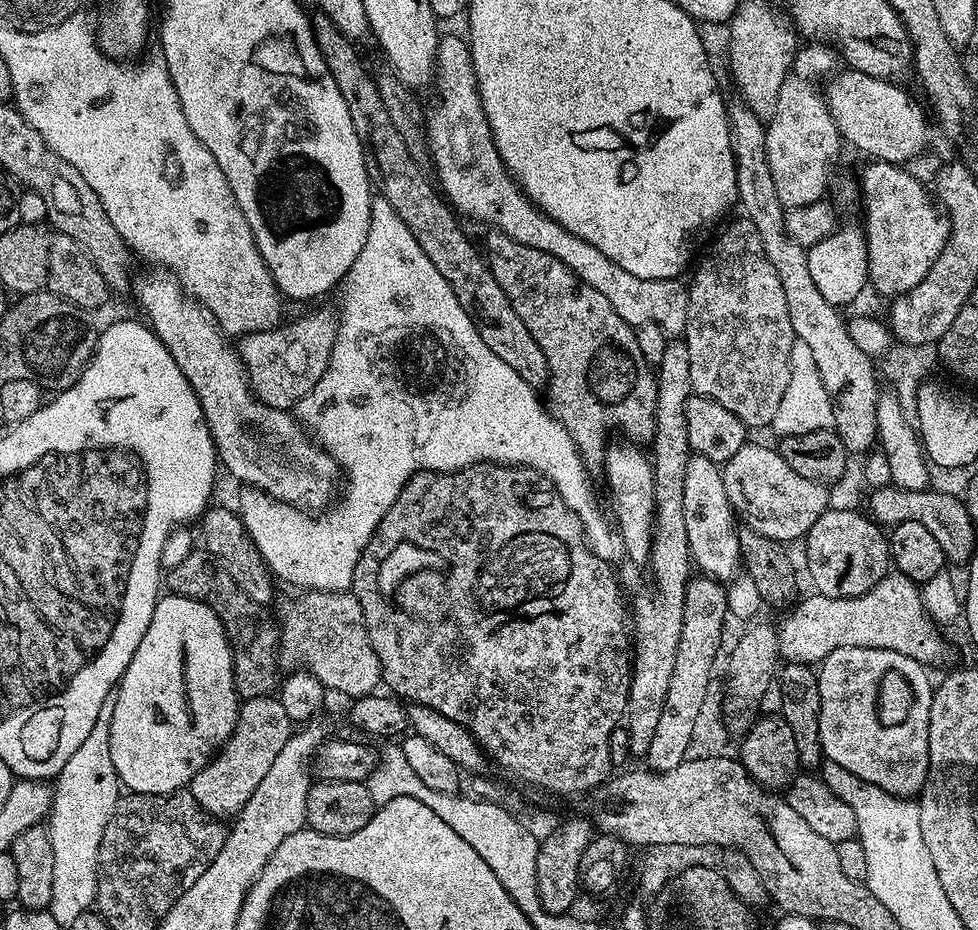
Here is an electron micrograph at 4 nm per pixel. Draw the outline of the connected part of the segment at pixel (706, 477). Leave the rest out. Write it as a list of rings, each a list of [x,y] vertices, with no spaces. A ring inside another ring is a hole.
[[[705,456],[689,457],[685,475],[685,493],[683,494],[683,509],[686,519],[686,534],[689,555],[695,567],[703,574],[721,582],[730,582],[739,575],[742,568],[740,559],[740,532],[736,530],[737,519],[732,511],[729,499],[726,498],[726,488],[723,471],[717,464],[710,462]]]

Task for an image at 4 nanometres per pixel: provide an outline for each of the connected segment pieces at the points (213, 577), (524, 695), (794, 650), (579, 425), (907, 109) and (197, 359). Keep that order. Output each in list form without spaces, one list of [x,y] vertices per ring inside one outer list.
[[[193,550],[178,566],[167,569],[167,591],[173,596],[185,596],[202,602],[214,610],[224,627],[224,636],[232,651],[232,677],[236,683],[236,694],[241,701],[259,696],[271,696],[277,691],[278,645],[280,633],[275,619],[267,616],[261,605],[255,604],[226,574],[207,552]]]
[[[472,464],[468,468],[461,468],[458,472],[416,472],[410,477],[406,486],[402,486],[398,498],[394,498],[394,506],[390,506],[390,510],[386,510],[382,522],[378,522],[366,550],[362,550],[362,554],[354,566],[354,578],[350,591],[353,596],[358,598],[358,602],[362,606],[362,614],[366,618],[366,630],[370,634],[370,646],[374,646],[374,654],[378,654],[380,675],[386,688],[388,684],[387,691],[389,693],[395,694],[401,701],[408,704],[421,704],[427,708],[433,708],[438,714],[458,722],[480,743],[480,747],[484,749],[485,753],[491,759],[493,756],[514,779],[521,780],[524,784],[533,784],[534,787],[541,788],[544,792],[553,792],[556,796],[576,796],[579,792],[589,791],[588,793],[591,793],[609,779],[610,773],[613,771],[613,769],[611,770],[612,731],[619,724],[621,727],[628,712],[628,691],[632,681],[630,624],[626,619],[626,600],[624,604],[623,598],[620,597],[620,584],[616,581],[615,574],[612,573],[612,567],[613,565],[609,561],[598,558],[592,553],[592,549],[588,547],[588,539],[584,537],[582,522],[578,522],[574,510],[570,510],[570,506],[566,506],[566,502],[562,502],[555,484],[551,480],[547,480],[541,472],[533,468],[521,468],[507,464]]]
[[[898,571],[883,576],[878,586],[864,596],[830,598],[817,595],[815,599],[816,612],[812,608],[800,608],[778,626],[780,655],[789,664],[816,666],[834,654],[834,650],[846,650],[850,646],[894,650],[925,666],[933,666],[944,654],[941,629],[925,608],[919,585]]]
[[[492,230],[489,233],[488,252],[486,248],[488,268],[546,356],[549,363],[546,407],[576,443],[584,465],[590,470],[603,465],[610,443],[608,435],[612,431],[621,432],[624,435],[621,437],[637,446],[647,445],[656,429],[656,374],[644,360],[636,328],[625,322],[614,306],[610,306],[610,298],[606,298],[606,294],[598,294],[594,286],[578,278],[565,264],[558,262],[558,258],[542,250],[522,246],[522,242],[514,242],[514,238],[501,232]]]
[[[851,70],[842,72],[832,78],[837,80],[829,82],[828,92],[826,88],[828,109],[841,137],[873,161],[907,165],[907,160],[914,159],[928,140],[928,124],[924,121],[923,110],[900,89],[899,83]]]
[[[152,266],[149,272],[144,272],[140,276],[140,308],[145,312],[147,323],[150,325],[156,337],[166,346],[166,350],[170,350],[170,358],[174,358],[174,362],[178,362],[178,370],[182,370],[182,374],[186,378],[186,382],[190,382],[190,386],[194,390],[194,394],[198,398],[198,402],[202,406],[202,414],[205,422],[208,423],[208,429],[212,435],[212,441],[216,447],[216,454],[219,463],[233,476],[236,480],[241,480],[241,485],[257,488],[258,491],[264,492],[268,496],[273,496],[275,500],[280,500],[283,504],[289,504],[300,509],[301,512],[309,514],[319,514],[329,507],[337,499],[338,489],[342,484],[342,469],[330,453],[321,450],[314,443],[313,437],[302,427],[299,420],[291,411],[282,408],[271,408],[262,403],[262,401],[252,393],[248,387],[248,373],[244,371],[244,363],[240,361],[239,351],[234,347],[233,341],[225,336],[220,328],[216,325],[216,319],[206,310],[197,300],[187,295],[180,286],[180,281],[172,275],[169,269],[163,266]]]

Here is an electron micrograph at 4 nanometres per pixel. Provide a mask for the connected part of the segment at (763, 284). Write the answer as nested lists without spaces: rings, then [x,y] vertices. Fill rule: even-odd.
[[[740,217],[740,220],[734,221],[728,225],[715,237],[716,242],[704,257],[695,265],[696,273],[692,276],[692,284],[687,285],[688,290],[688,309],[686,310],[686,326],[682,333],[684,345],[690,350],[690,382],[692,383],[692,391],[697,396],[705,396],[714,402],[718,402],[718,406],[726,406],[726,410],[730,410],[730,414],[738,414],[738,418],[750,430],[756,428],[768,428],[771,425],[774,414],[778,414],[778,406],[782,406],[782,394],[786,394],[786,386],[790,386],[790,370],[792,363],[790,362],[790,354],[792,348],[796,345],[796,335],[794,334],[794,326],[790,326],[790,313],[786,306],[786,297],[782,290],[782,282],[778,278],[778,274],[774,271],[774,266],[770,266],[770,258],[766,258],[765,246],[762,245],[761,235],[755,229],[754,224],[747,217]]]

